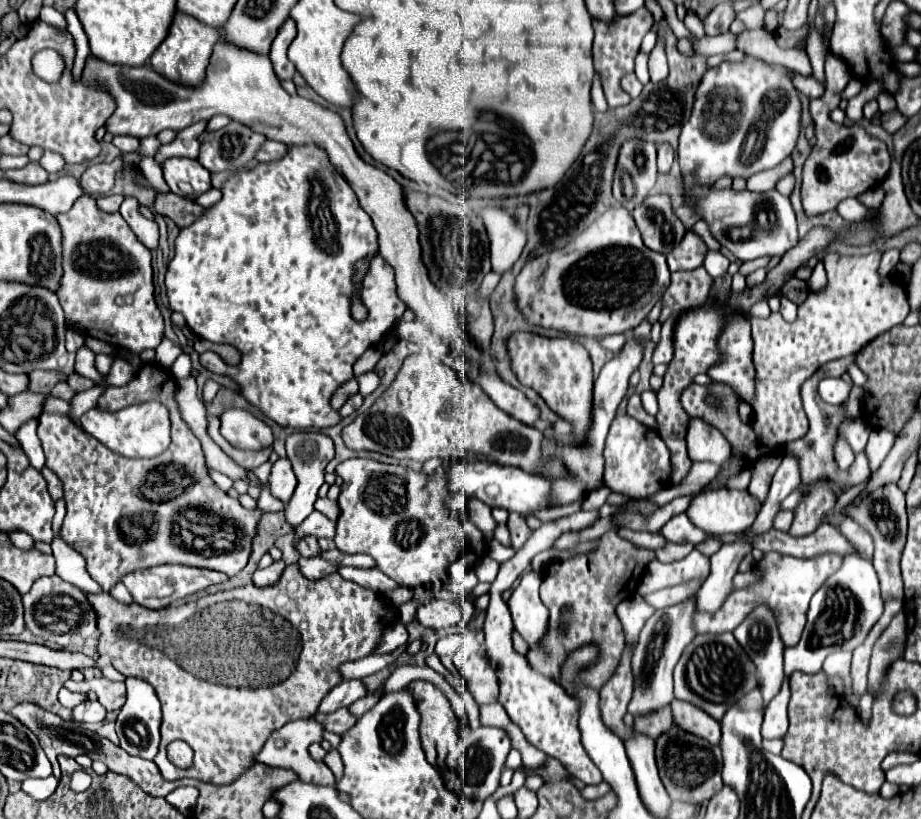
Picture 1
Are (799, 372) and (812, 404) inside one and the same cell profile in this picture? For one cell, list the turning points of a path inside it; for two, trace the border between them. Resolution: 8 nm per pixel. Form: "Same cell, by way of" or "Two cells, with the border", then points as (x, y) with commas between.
Two cells, with the border (797, 441), (804, 438), (809, 429), (809, 421), (805, 410), (803, 410), (800, 389), (804, 382), (812, 377), (823, 364), (837, 360)

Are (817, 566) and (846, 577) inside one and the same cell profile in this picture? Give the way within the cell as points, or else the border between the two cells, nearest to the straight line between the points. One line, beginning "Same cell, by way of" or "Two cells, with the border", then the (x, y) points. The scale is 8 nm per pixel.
Two cells, with the border (797, 644), (806, 626), (811, 598), (829, 579), (829, 576), (832, 576), (842, 568), (844, 557)

